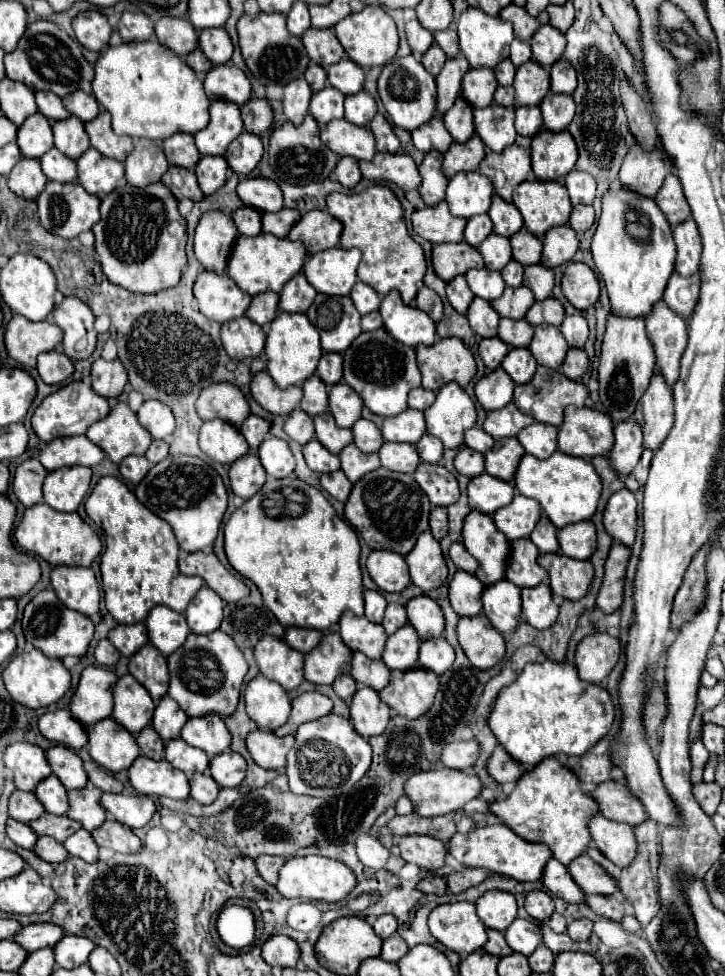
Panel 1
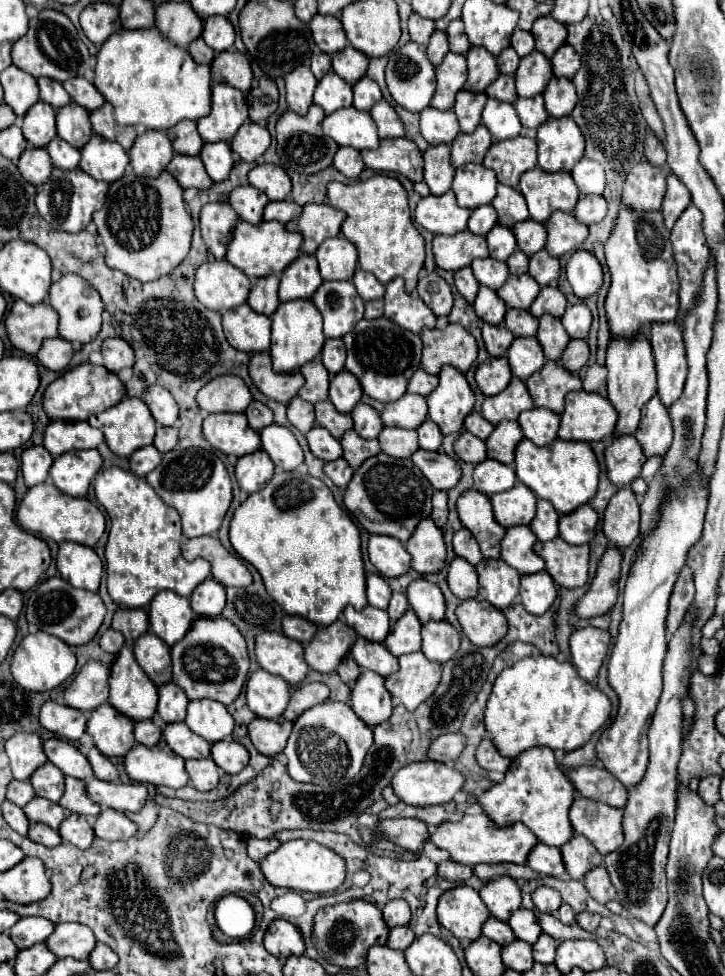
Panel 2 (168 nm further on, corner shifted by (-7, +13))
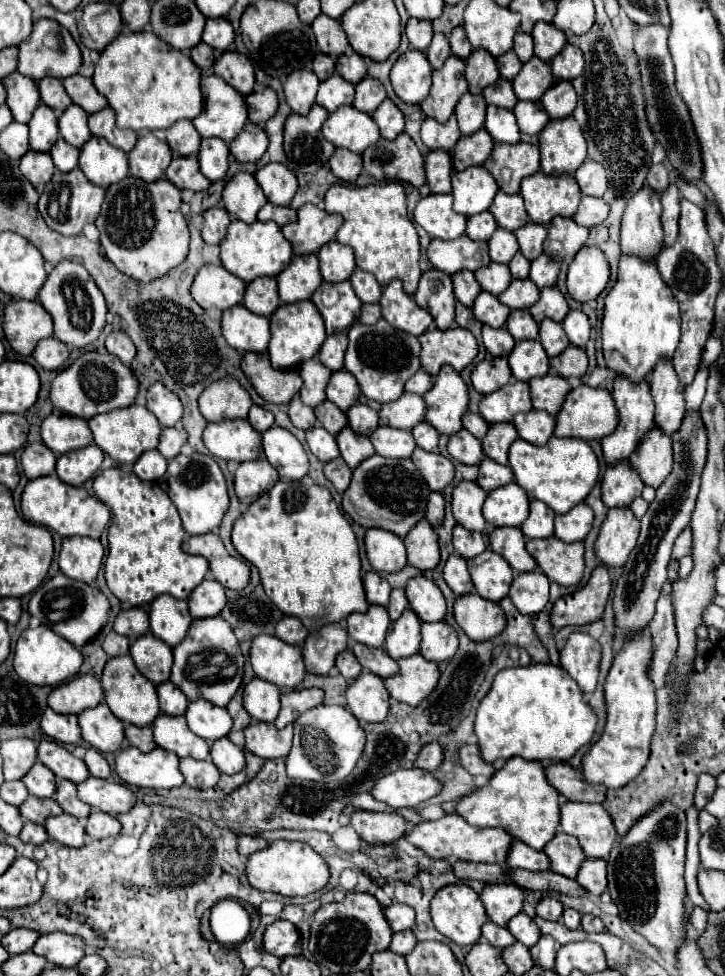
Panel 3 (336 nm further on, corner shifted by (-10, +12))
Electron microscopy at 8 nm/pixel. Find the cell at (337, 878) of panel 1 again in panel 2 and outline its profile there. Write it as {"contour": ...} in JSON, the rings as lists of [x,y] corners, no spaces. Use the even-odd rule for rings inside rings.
{"contour":[[[291,840],[281,844],[279,850],[271,852],[271,856],[267,856],[267,860],[261,862],[261,870],[273,886],[283,886],[289,890],[301,890],[313,894],[335,892],[345,882],[347,876],[345,860],[335,850],[311,840]]]}

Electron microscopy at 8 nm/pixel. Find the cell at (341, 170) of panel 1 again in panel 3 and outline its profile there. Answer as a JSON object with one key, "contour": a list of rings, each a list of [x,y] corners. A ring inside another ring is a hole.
{"contour":[[[336,147],[334,155],[328,159],[328,165],[330,165],[330,171],[338,179],[348,181],[348,183],[354,183],[356,177],[360,175],[360,171],[362,171],[360,155],[350,153],[348,149],[342,149],[342,147]]]}

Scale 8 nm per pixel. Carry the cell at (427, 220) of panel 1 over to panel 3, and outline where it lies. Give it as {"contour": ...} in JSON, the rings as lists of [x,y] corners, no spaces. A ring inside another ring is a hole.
{"contour":[[[428,195],[420,199],[414,209],[414,221],[430,235],[438,239],[454,239],[464,235],[466,217],[454,213],[450,195]]]}

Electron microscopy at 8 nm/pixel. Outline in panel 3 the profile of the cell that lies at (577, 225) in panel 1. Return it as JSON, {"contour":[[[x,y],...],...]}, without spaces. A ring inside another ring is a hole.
{"contour":[[[582,195],[580,207],[578,207],[578,211],[574,213],[572,219],[578,225],[584,225],[584,227],[590,229],[590,227],[600,225],[606,217],[608,217],[608,205],[602,199],[594,199],[594,197]]]}

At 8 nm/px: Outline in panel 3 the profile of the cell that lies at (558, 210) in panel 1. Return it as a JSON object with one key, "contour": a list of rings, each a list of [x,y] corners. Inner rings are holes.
{"contour":[[[542,171],[522,179],[522,187],[520,187],[520,195],[524,197],[524,203],[526,203],[526,211],[528,211],[528,217],[540,225],[548,225],[556,215],[562,215],[562,217],[572,217],[578,209],[578,203],[580,203],[580,187],[576,183],[574,177],[566,175],[566,177],[550,177]]]}

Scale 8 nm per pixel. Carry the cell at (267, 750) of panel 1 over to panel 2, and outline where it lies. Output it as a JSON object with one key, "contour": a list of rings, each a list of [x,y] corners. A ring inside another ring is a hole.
{"contour":[[[255,718],[251,722],[251,728],[249,728],[249,738],[261,754],[275,756],[275,754],[283,752],[285,744],[289,740],[291,728],[293,728],[293,722]]]}

